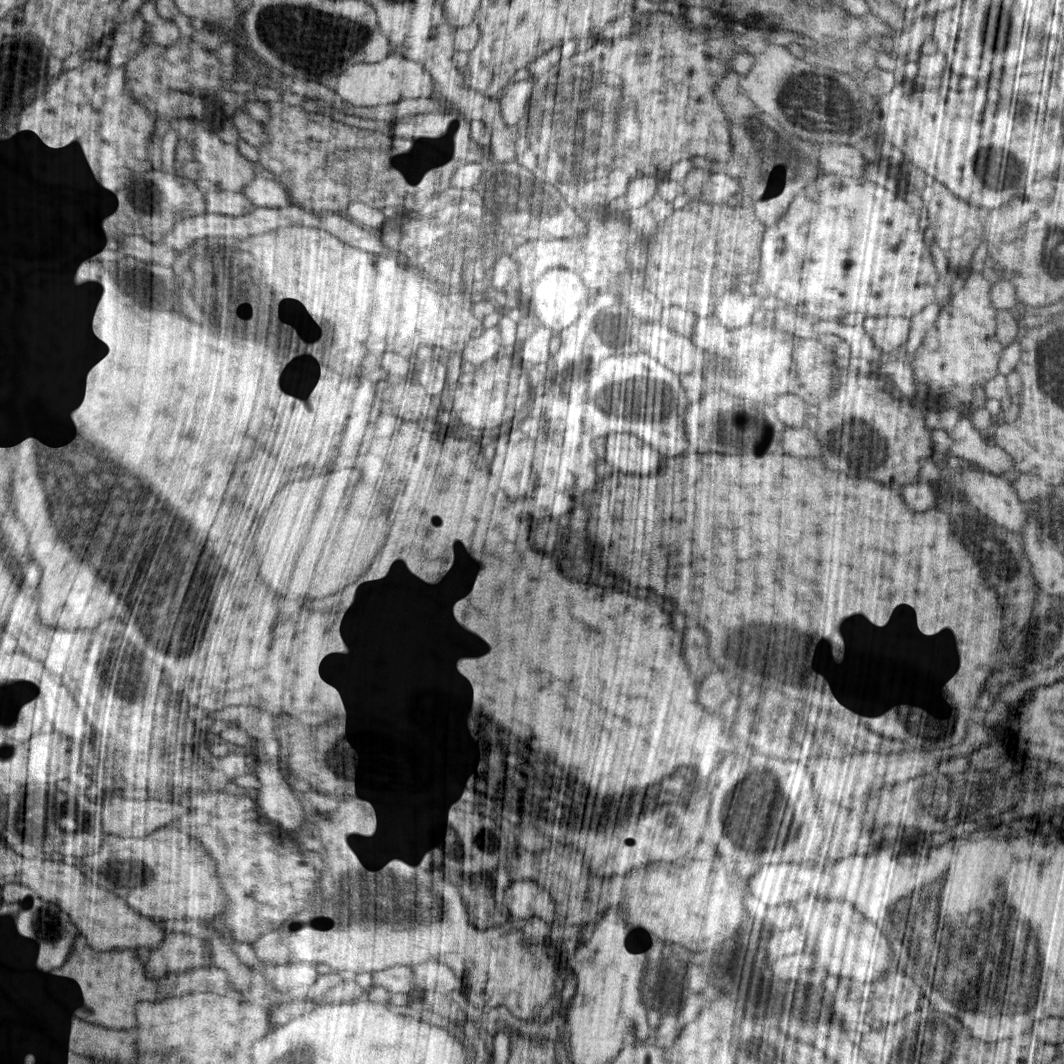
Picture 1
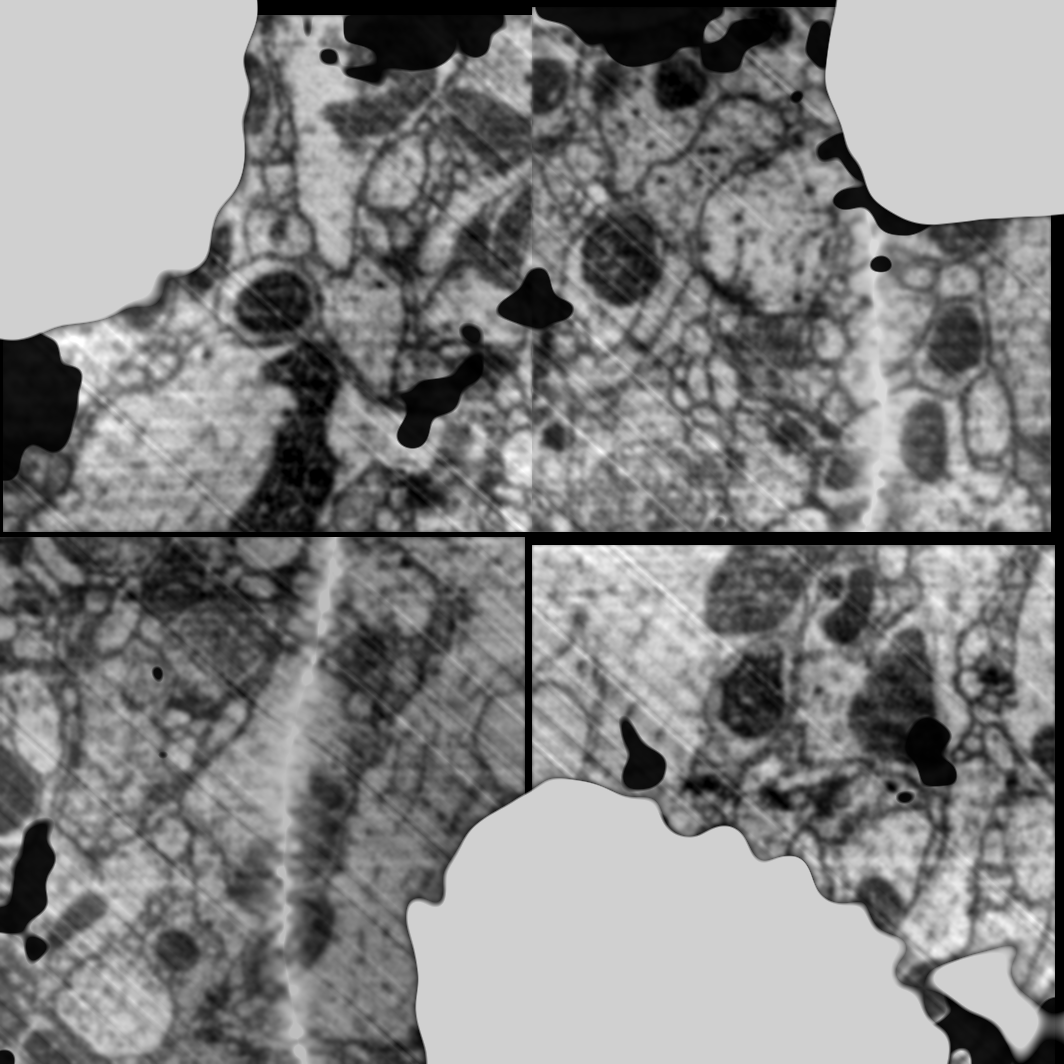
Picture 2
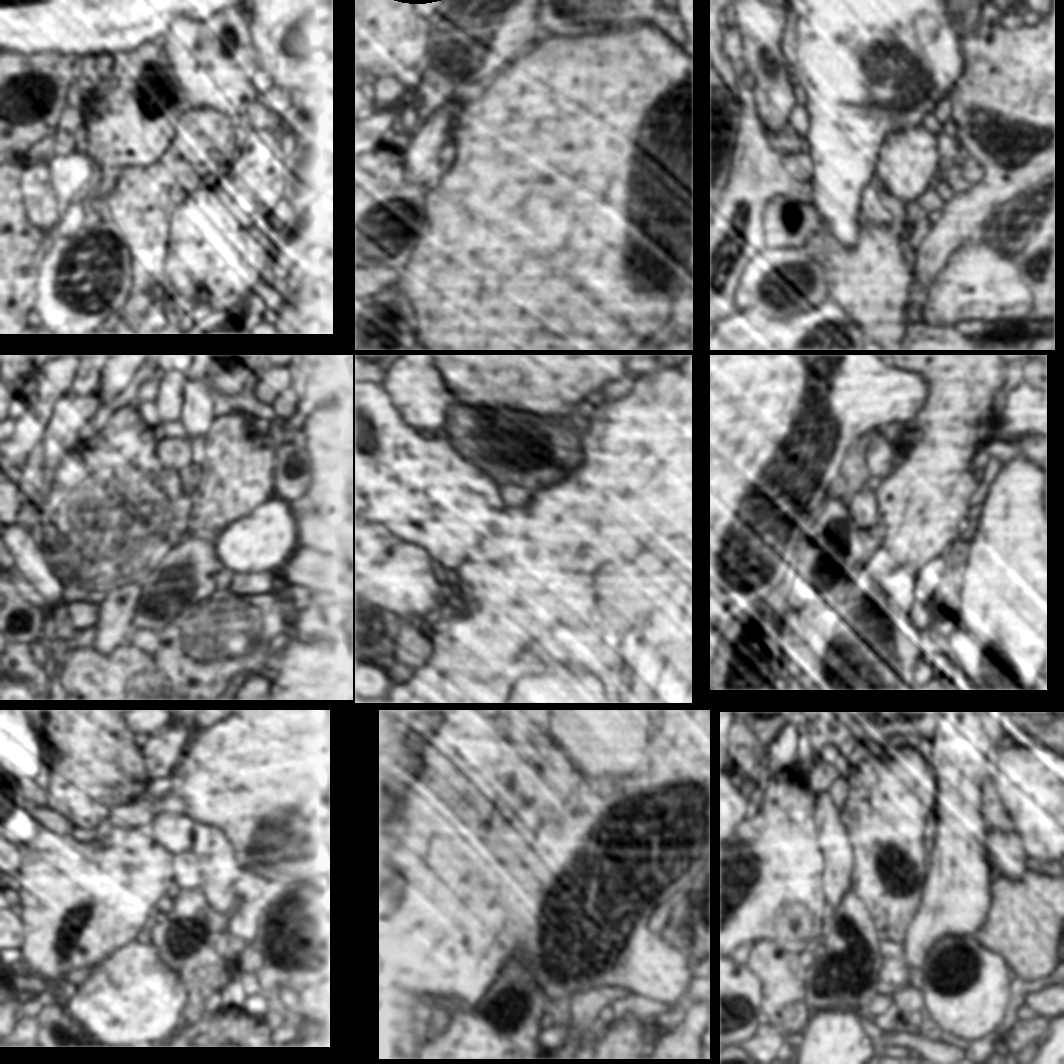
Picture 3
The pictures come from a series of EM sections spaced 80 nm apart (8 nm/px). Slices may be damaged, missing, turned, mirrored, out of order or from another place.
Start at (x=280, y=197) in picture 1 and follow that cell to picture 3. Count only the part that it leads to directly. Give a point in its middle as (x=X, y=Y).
(x=175, y=832)

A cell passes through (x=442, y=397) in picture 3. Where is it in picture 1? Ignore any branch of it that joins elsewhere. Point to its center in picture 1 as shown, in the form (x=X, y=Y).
(x=626, y=453)

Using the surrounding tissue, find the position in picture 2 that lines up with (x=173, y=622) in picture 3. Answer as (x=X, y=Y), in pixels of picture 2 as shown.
(x=179, y=617)

